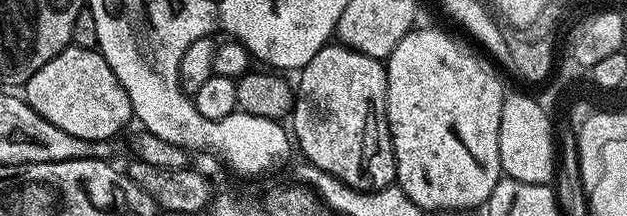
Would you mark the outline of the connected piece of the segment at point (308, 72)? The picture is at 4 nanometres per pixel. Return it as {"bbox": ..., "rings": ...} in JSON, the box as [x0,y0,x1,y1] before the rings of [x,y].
{"bbox":[289,44,396,191],"rings":[[[328,44],[322,46],[317,52],[317,56],[313,56],[313,60],[309,60],[309,64],[305,64],[298,71],[299,86],[293,90],[293,113],[289,118],[289,126],[293,131],[294,141],[297,143],[297,150],[304,154],[306,161],[317,169],[323,169],[325,172],[332,174],[337,180],[352,186],[354,189],[371,191],[381,190],[386,186],[392,185],[396,181],[395,177],[395,149],[391,146],[391,130],[387,127],[387,68],[380,59],[370,58],[356,50],[350,50],[349,47],[342,44]]]}

